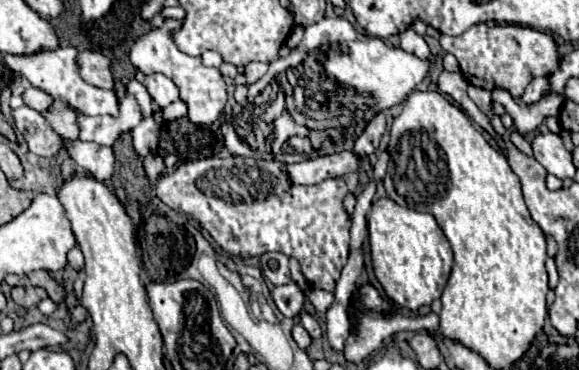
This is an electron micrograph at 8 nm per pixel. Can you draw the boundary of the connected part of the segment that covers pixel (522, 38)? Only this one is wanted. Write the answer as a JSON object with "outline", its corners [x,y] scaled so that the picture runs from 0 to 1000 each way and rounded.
{"outline":[[[826,62],[801,84],[794,100],[760,95],[760,122],[767,138],[781,143],[791,159],[798,203],[815,230],[843,246],[874,241],[888,268],[898,268],[905,257],[905,241],[919,214],[957,197],[967,176],[967,143],[957,100],[950,89],[902,68],[843,73],[836,62]]]}

